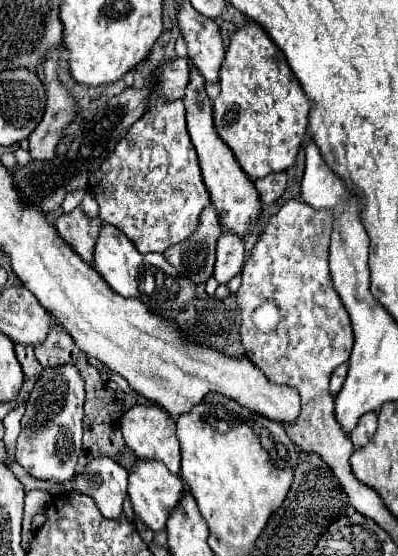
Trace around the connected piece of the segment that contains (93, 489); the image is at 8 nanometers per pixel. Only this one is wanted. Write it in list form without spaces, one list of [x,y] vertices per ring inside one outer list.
[[[99,456],[91,464],[87,464],[83,472],[73,476],[73,490],[91,496],[105,518],[119,518],[123,510],[123,500],[127,496],[127,470],[119,466],[113,458]]]

